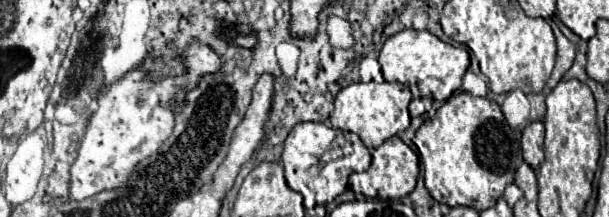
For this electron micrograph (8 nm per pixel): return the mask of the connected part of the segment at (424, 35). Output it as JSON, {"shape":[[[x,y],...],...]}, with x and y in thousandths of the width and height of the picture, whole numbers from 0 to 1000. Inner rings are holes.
{"shape":[[[667,134],[634,180],[624,226],[624,309],[634,373],[654,373],[673,401],[677,447],[709,447],[719,465],[732,465],[745,419],[759,401],[759,355],[772,300],[772,253],[759,217],[745,217],[739,198],[722,189],[703,134],[683,143]]]}

